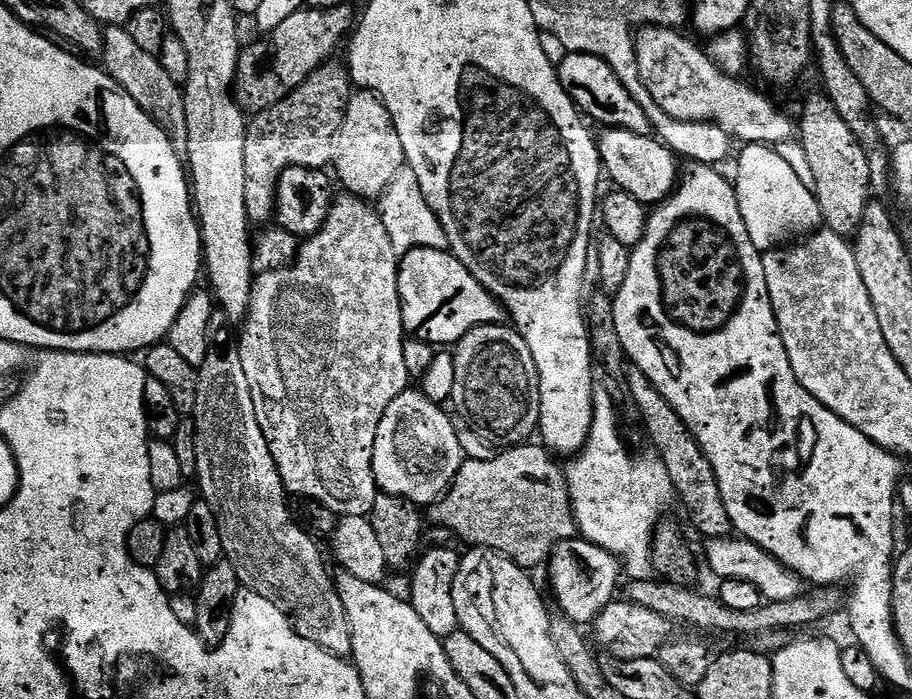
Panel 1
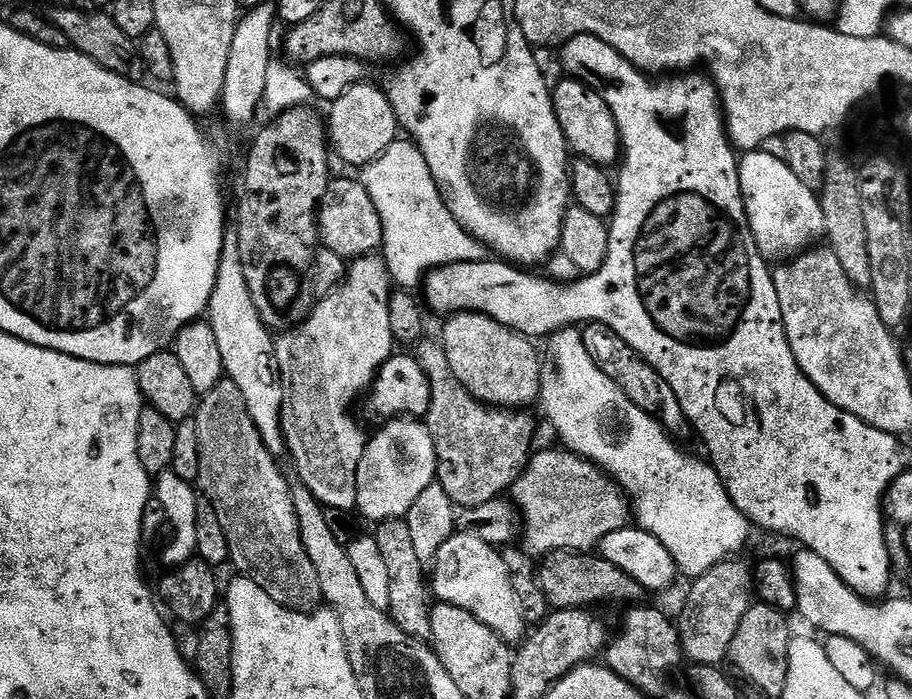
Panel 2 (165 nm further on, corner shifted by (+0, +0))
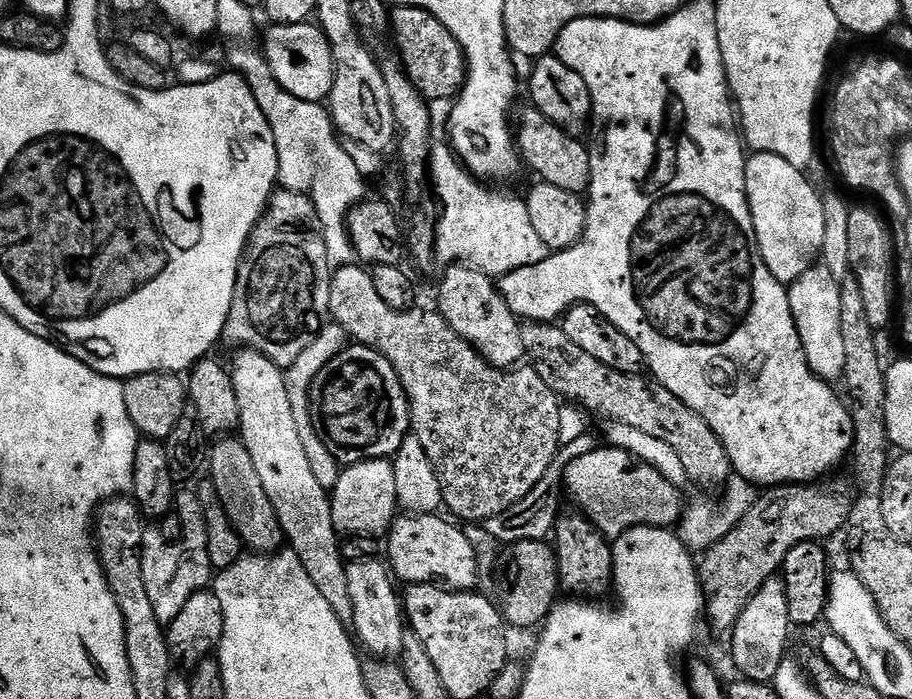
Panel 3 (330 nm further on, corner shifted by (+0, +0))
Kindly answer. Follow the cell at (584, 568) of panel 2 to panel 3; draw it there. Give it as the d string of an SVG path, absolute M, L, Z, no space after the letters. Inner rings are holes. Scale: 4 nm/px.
M543 540L520 541L517 544L507 545L501 551L498 561L499 576L498 607L505 621L513 629L532 627L535 629L537 626L543 625L555 609L552 607L556 604L556 595L562 592L560 567L556 561L555 547Z

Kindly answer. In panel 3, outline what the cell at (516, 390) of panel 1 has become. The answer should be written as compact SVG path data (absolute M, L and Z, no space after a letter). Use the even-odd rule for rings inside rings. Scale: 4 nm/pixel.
M454 264L445 267L443 271L444 277L440 280L440 305L438 305L440 316L446 318L454 334L458 334L467 344L472 345L476 353L488 364L505 370L517 367L525 359L522 346L522 324L510 310L510 306L506 306L506 298L502 298L497 281L466 264Z

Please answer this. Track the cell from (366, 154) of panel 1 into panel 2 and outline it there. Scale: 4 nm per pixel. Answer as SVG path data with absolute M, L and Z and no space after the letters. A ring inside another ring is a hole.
M361 82L355 84L353 88L346 89L337 100L331 101L329 108L332 109L328 112L328 118L326 114L326 136L330 141L331 151L335 155L337 152L346 163L357 164L357 166L374 162L398 139L396 112L388 100L387 91L383 87L375 88L374 85L368 83Z

